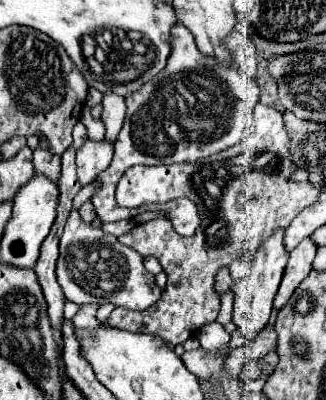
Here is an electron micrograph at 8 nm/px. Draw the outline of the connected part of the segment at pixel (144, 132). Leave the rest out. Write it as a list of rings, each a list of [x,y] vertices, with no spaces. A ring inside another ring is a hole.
[[[182,23],[172,27],[170,47],[172,53],[164,71],[160,71],[152,83],[144,83],[140,91],[134,91],[126,97],[128,111],[114,147],[114,159],[110,167],[100,173],[98,179],[102,181],[102,189],[96,193],[96,197],[92,197],[92,203],[102,223],[130,219],[132,215],[144,211],[162,211],[180,235],[194,235],[200,227],[200,217],[192,201],[170,201],[164,205],[124,209],[116,205],[114,189],[124,171],[132,165],[170,165],[204,159],[236,145],[252,117],[260,89],[254,81],[250,85],[248,79],[242,79],[234,67],[224,67],[224,63],[216,63],[216,59],[210,55],[200,55],[192,33]]]

